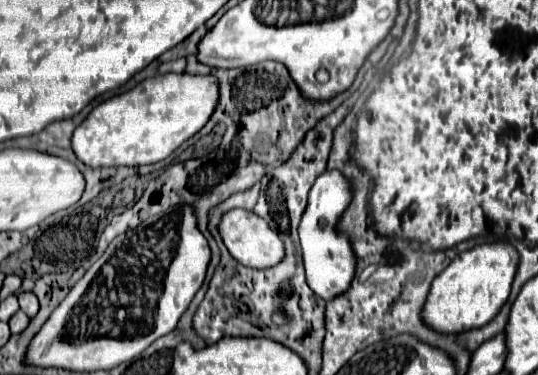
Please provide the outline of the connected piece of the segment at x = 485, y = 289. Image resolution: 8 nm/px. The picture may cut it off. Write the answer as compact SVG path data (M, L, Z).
M509 242L479 244L457 254L453 262L433 280L423 308L423 320L437 332L453 334L489 324L495 318L495 312L499 312L499 308L507 302L517 266L519 252Z

